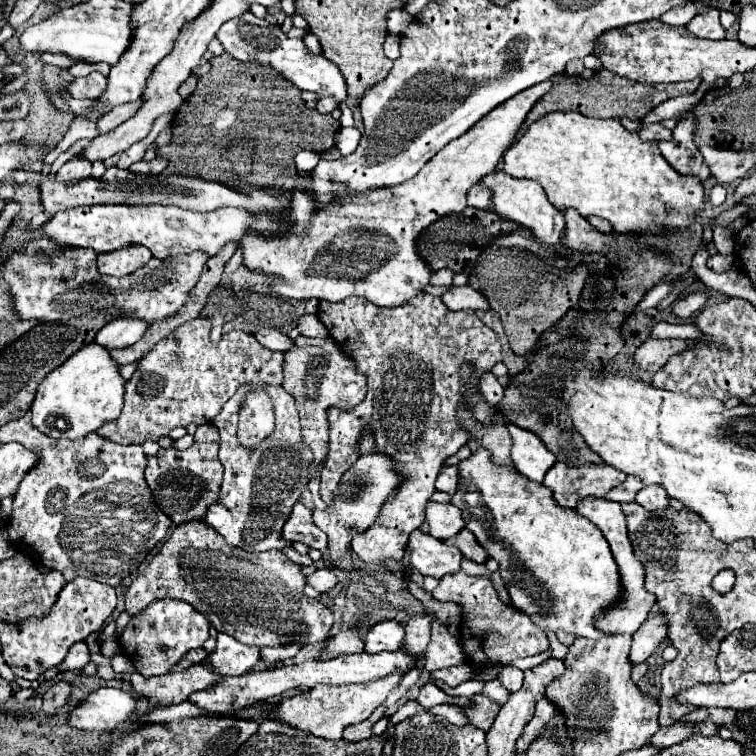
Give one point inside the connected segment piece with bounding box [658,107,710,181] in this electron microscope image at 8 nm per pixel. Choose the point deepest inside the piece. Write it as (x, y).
(682, 153)

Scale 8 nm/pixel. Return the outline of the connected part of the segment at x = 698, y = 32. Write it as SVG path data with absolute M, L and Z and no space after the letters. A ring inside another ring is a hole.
M712 9L710 13L696 15L686 29L700 39L724 39L724 27L720 25L720 11Z

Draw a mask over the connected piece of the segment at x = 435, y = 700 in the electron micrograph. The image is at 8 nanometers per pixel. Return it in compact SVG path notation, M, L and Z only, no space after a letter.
M432 683L422 685L418 701L420 701L424 707L432 707L432 705L440 705L440 703L456 703L456 705L468 705L468 703L470 703L468 697L448 697L442 689L438 689L438 687L432 685Z

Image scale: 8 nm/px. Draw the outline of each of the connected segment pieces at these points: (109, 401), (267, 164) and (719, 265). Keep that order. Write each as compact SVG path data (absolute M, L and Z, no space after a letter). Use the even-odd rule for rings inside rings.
M82 345L66 363L62 363L58 369L54 369L36 389L36 397L32 403L32 423L42 433L54 439L80 439L88 433L98 431L104 423L116 421L120 417L120 411L124 407L124 387L126 379L120 375L120 365L112 359L110 351L102 345ZM58 417L66 421L66 427L58 427Z
M228 53L212 57L210 63L212 69L200 77L200 85L194 95L182 103L178 119L174 115L172 145L158 149L158 157L166 157L170 161L164 173L200 175L208 177L208 181L222 181L224 185L234 185L234 189L250 191L254 187L272 185L272 179L282 175L284 167L294 167L294 155L298 151L310 149L324 153L334 147L334 133L340 129L340 121L332 115L308 109L302 101L302 91L296 85L290 85L284 77L278 77L274 69L242 61L238 63L238 59L228 57Z
M712 255L708 259L708 267L710 269L718 269L718 271L726 271L726 269L732 269L732 265L736 265L736 257L734 255ZM714 259L714 261L712 261Z

